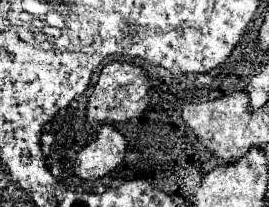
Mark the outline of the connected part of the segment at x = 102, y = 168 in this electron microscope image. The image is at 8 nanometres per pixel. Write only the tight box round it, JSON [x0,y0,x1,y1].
[75,125,127,179]

